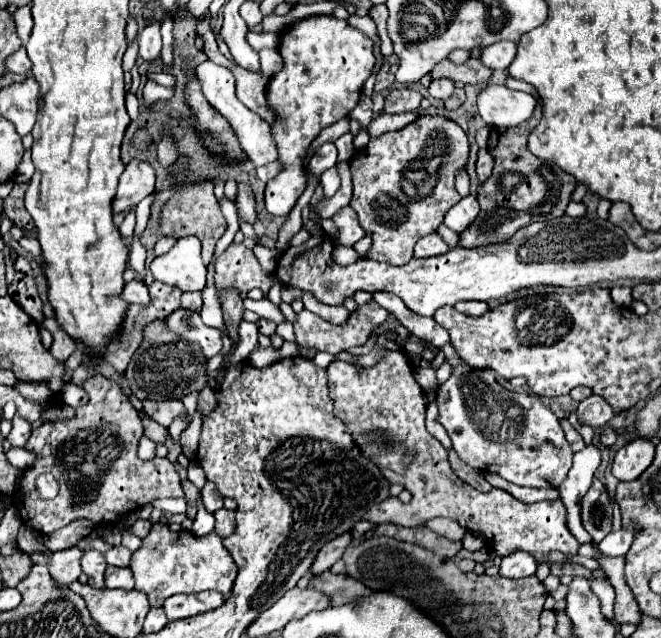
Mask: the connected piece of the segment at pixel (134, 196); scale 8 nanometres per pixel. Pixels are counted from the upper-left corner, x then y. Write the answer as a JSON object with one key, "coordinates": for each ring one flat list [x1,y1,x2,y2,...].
{"coordinates":[[132,160,126,164,120,176,118,192,112,200,112,212,124,212,132,204,138,204,142,198,146,198,154,190,154,180,154,168,148,162]]}

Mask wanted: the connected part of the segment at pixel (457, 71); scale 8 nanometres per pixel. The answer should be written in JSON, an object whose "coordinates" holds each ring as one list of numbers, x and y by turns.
{"coordinates":[[442,60,432,70,432,78,440,78,440,76,442,78,450,78,454,82,462,82,462,84,482,84,482,82,490,80,492,70,482,66,480,60,468,60,462,66,452,64,450,60]]}

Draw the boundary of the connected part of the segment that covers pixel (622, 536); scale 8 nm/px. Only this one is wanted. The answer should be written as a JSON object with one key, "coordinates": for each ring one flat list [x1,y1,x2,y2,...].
{"coordinates":[[620,528,618,532,610,532,598,548,608,554,608,556,624,556,630,550,632,544,632,530,630,528]]}

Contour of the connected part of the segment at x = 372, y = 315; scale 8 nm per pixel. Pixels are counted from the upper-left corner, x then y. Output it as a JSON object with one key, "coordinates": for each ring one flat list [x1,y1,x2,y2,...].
{"coordinates":[[374,300,366,302,362,306,358,306,354,312,350,312,348,320,344,324,332,324,324,318,320,318,314,312,302,310,296,314,294,320,294,334,296,334,296,344,302,348,314,348,314,350,322,350,322,352,330,352,330,354,338,354,340,350,348,350,352,346,362,346,366,342,366,338,370,336,370,332,378,326,382,326,386,322,386,314,388,310,384,310,382,306,378,306]]}

